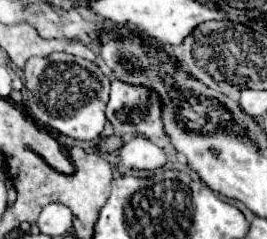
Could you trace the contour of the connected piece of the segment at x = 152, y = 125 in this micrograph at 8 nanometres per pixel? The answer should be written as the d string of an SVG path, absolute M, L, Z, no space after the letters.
M112 80L106 116L114 128L114 134L142 134L146 138L164 136L160 108L162 104L158 94L142 86L136 88L120 80Z

